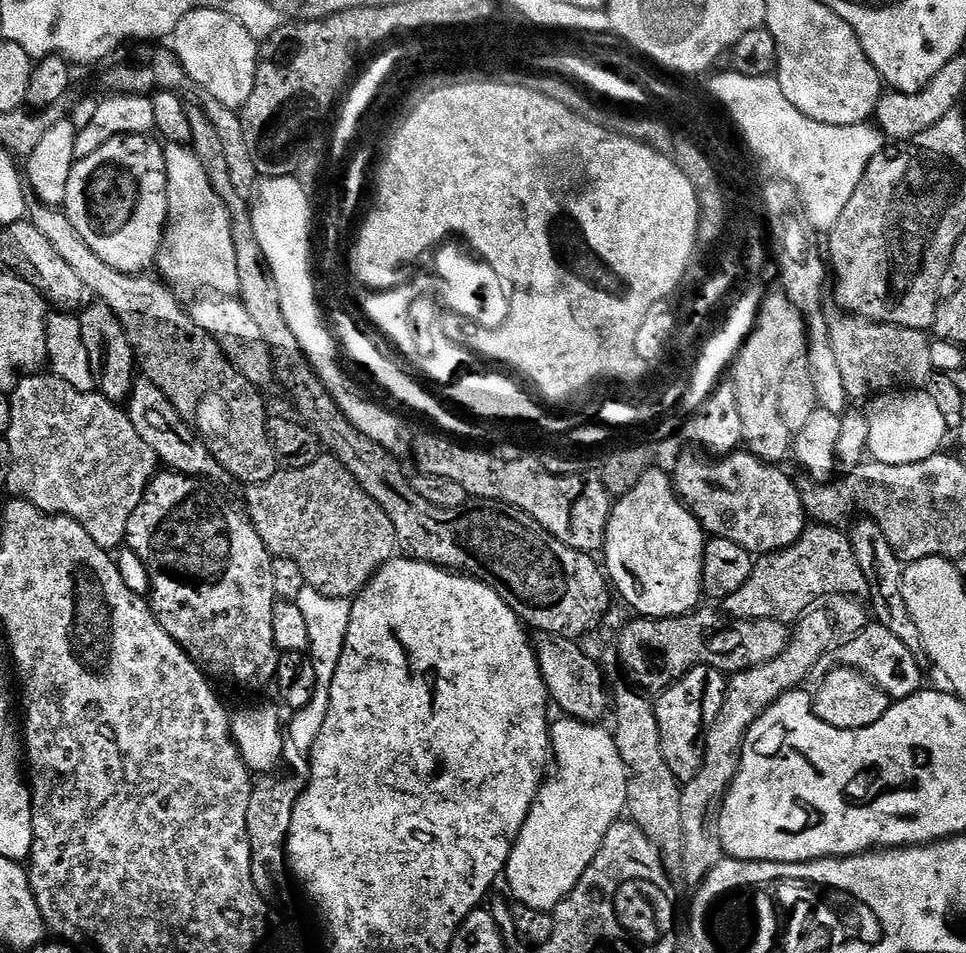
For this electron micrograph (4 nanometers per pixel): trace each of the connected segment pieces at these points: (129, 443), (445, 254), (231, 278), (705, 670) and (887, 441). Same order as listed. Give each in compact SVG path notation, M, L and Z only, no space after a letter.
M44 374L25 375L20 385L10 393L12 417L6 439L11 464L7 491L12 491L13 497L29 500L38 506L38 510L52 516L69 516L78 521L98 546L119 549L128 534L130 514L138 510L138 502L142 502L148 483L157 475L158 461L154 450L138 438L138 430L134 430L128 421L128 413L123 407L107 400L96 390L79 392L58 375L40 375Z
M451 244L441 245L433 255L435 275L447 295L452 312L460 318L481 328L496 329L506 322L509 314L509 300L504 292L498 274L484 261L469 253L464 254Z
M165 143L163 145L166 158L166 198L168 199L168 223L164 225L164 237L156 255L154 265L159 279L177 293L215 290L222 296L236 296L239 290L237 251L231 234L231 218L223 205L222 199L214 192L210 180L206 176L205 167L198 160L188 144Z
M700 664L655 697L654 707L660 731L660 749L677 780L687 782L694 778L696 767L704 757L706 729L718 714L718 710L722 710L727 689L728 680L725 673Z
M909 388L879 393L867 401L869 422L867 455L883 464L922 462L937 455L944 444L950 422L942 416L937 403L925 390Z

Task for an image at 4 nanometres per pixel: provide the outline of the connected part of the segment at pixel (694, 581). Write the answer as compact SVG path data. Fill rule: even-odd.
M649 468L634 490L613 503L602 549L602 564L615 595L617 592L637 617L654 620L685 616L701 603L706 543L704 528L677 496L671 475L658 469Z

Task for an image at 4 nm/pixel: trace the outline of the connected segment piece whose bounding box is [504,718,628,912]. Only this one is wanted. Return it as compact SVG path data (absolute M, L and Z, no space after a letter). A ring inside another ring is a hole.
M560 718L549 729L552 765L532 803L526 822L516 837L504 871L505 879L517 903L530 909L553 911L572 892L590 862L597 856L606 832L621 819L628 804L628 776L618 754L615 735L603 725Z

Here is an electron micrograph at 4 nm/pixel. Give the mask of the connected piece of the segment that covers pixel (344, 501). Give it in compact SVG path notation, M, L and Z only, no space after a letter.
M321 454L317 460L310 462L310 466L277 470L266 482L247 485L246 492L248 492L246 515L258 530L258 538L262 538L262 542L273 557L281 556L282 558L290 558L290 562L298 562L298 570L302 570L305 585L326 594L330 599L347 600L359 596L360 591L368 585L369 580L375 576L383 564L397 555L394 522L390 522L386 510L382 510L382 506L378 506L378 502L374 502L374 498L370 498L370 494L366 494L366 490L362 490L362 486L354 478L354 474L350 474L350 470L346 470L346 466L342 466L342 462L338 462L331 454Z

